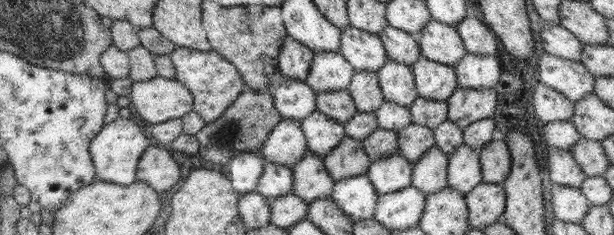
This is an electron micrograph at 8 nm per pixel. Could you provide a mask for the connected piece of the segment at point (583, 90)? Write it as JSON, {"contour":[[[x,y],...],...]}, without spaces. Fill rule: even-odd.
{"contour":[[[543,53],[537,73],[541,83],[557,90],[573,103],[595,91],[596,76],[580,61]]]}

